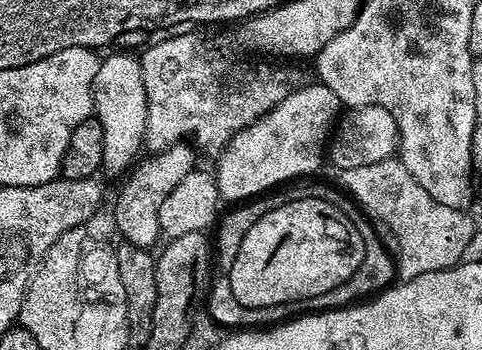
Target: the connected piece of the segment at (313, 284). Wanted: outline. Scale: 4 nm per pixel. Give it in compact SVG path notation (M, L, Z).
M295 196L290 202L265 212L265 216L261 216L261 220L245 232L245 240L241 240L237 256L233 256L233 264L226 271L226 276L237 304L245 308L269 308L283 306L286 302L306 304L310 298L311 301L317 300L325 292L333 292L337 284L345 284L345 280L360 270L364 262L365 247L361 232L357 232L349 216L345 216L334 201Z

